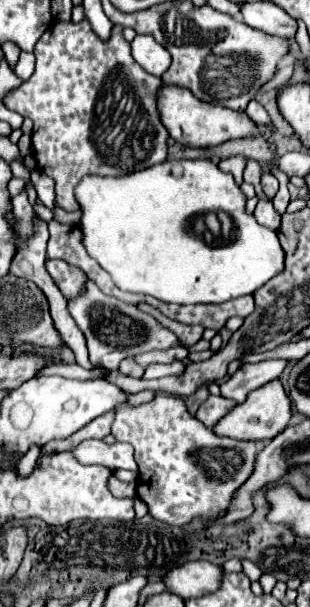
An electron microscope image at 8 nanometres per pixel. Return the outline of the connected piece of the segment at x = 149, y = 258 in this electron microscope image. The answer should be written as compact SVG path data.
M180 159L180 161L164 161L160 165L148 167L144 171L138 173L130 173L124 177L96 177L96 175L88 175L84 177L78 187L76 187L76 199L80 203L82 209L82 219L80 219L80 229L84 233L84 247L88 251L88 255L92 259L96 259L100 263L100 267L104 271L110 273L112 281L122 289L122 291L130 291L130 293L144 293L144 295L152 295L160 301L166 303L178 303L178 305L196 305L196 303L226 303L230 299L242 297L242 295L252 295L254 291L258 291L264 283L268 283L268 279L272 279L276 273L284 271L284 249L280 247L278 235L276 231L256 223L254 213L246 211L246 195L242 193L240 185L234 181L232 173L224 173L220 171L214 163L210 163L208 159Z

